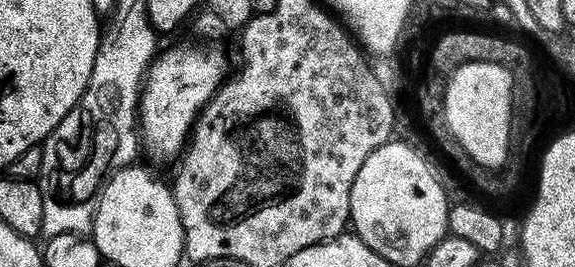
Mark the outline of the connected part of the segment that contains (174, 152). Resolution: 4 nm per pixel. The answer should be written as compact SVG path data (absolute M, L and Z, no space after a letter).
M195 43L163 47L150 63L146 79L142 81L142 91L138 93L140 148L144 156L158 164L169 165L182 155L195 118L228 76L226 56L218 46L201 48L201 43Z

